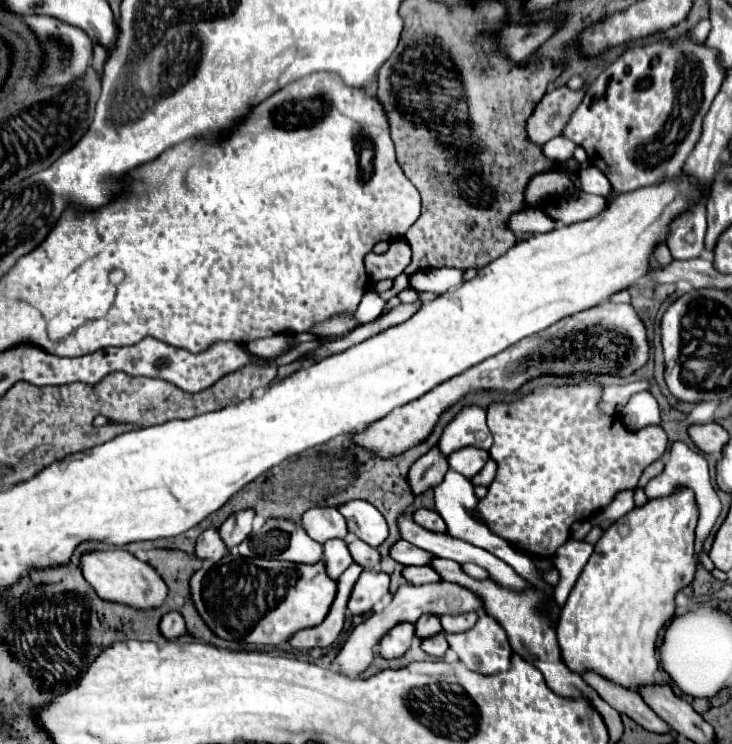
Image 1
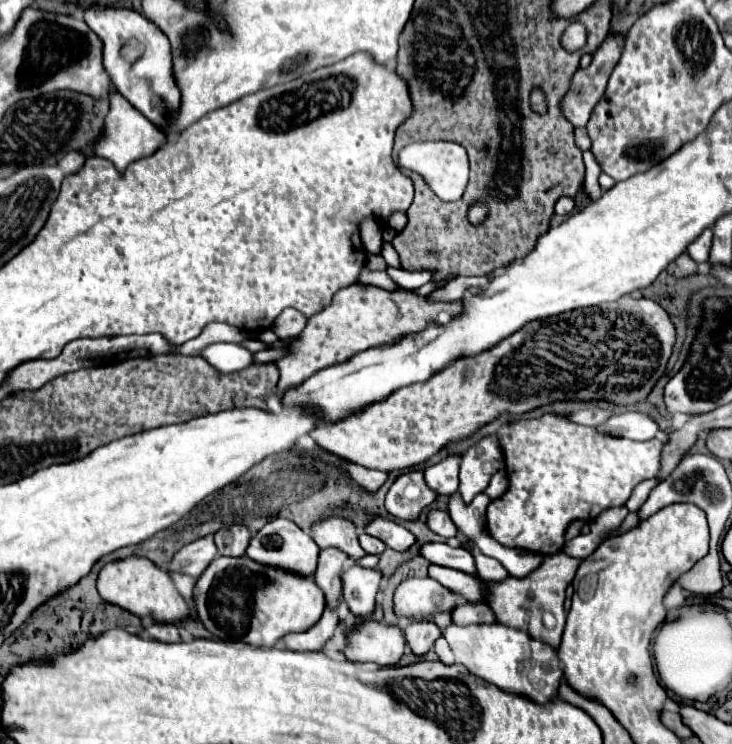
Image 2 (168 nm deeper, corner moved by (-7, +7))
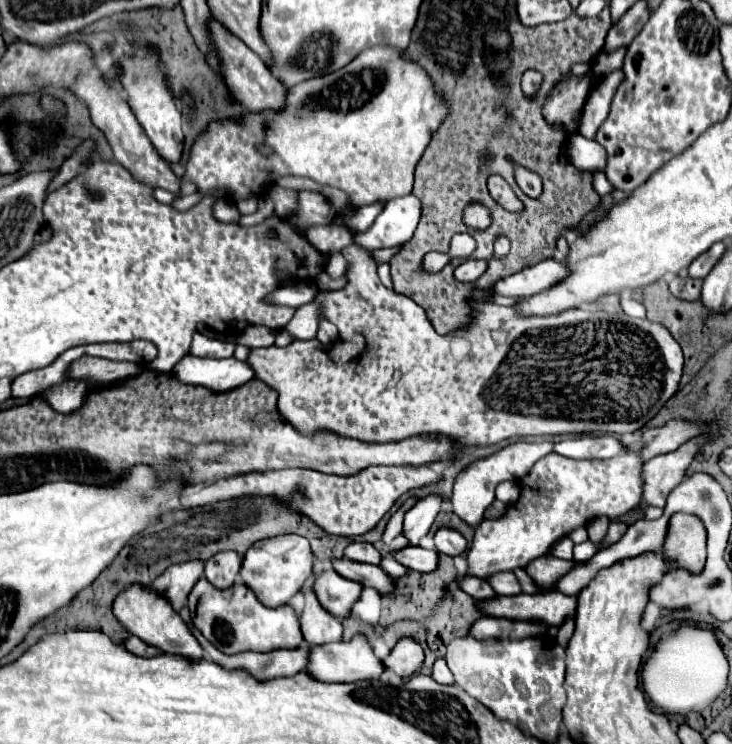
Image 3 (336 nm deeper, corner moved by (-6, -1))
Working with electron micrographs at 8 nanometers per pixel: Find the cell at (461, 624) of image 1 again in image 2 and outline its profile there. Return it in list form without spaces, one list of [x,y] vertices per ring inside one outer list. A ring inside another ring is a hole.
[[[460,603],[452,613],[452,623],[472,625],[472,623],[494,623],[494,613],[486,603]]]

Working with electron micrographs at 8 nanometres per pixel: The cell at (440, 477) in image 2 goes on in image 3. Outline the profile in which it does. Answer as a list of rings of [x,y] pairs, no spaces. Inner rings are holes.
[[[431,495],[431,497],[415,503],[415,507],[411,507],[405,513],[403,535],[407,537],[409,545],[419,545],[419,539],[429,533],[437,513],[441,511],[441,505],[443,505],[443,499]]]

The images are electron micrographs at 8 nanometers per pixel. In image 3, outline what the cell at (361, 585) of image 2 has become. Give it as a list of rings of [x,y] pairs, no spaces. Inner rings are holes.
[[[323,571],[313,581],[315,595],[319,603],[323,603],[323,609],[331,611],[335,617],[347,617],[351,605],[359,599],[361,585],[343,579],[335,571]]]

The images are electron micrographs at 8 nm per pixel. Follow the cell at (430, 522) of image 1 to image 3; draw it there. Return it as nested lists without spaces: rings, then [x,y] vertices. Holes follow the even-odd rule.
[[[439,529],[435,533],[435,547],[439,553],[457,557],[467,549],[467,539],[453,529]]]

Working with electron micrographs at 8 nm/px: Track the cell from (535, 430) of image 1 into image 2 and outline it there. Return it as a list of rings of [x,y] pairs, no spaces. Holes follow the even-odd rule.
[[[544,413],[538,419],[516,419],[508,425],[508,429],[510,433],[496,435],[504,451],[508,489],[502,497],[490,501],[486,511],[490,535],[508,547],[554,555],[562,549],[566,527],[572,521],[592,521],[604,509],[624,505],[640,481],[660,473],[660,453],[664,449],[664,441],[656,437],[648,441],[632,441],[602,435],[596,427],[574,423],[568,415],[560,413]]]

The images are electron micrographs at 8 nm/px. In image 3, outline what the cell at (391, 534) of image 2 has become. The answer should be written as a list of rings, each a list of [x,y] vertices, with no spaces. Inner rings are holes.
[[[405,547],[401,551],[397,551],[393,555],[401,565],[413,569],[413,571],[421,571],[421,573],[431,573],[437,567],[437,559],[439,553],[437,551],[429,551],[423,547]]]

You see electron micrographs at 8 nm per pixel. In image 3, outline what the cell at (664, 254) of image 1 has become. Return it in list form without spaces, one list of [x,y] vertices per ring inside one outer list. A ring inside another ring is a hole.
[[[675,275],[669,281],[671,293],[675,297],[683,299],[683,301],[699,301],[699,297],[701,297],[701,285],[703,285],[703,281],[691,279],[687,275]]]

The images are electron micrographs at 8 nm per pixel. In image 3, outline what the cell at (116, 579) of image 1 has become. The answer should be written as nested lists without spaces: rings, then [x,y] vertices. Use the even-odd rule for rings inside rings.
[[[139,585],[129,587],[127,591],[117,595],[113,603],[113,613],[131,635],[137,635],[139,639],[147,641],[151,647],[159,647],[161,653],[181,655],[191,661],[203,659],[203,649],[197,643],[197,639],[191,635],[189,627],[183,623],[179,613],[173,611],[169,601],[161,595],[155,595],[155,591],[149,591],[147,587],[139,587]]]

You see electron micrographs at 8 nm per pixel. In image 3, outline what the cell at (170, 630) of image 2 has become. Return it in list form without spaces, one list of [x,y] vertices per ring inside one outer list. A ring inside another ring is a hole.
[[[129,635],[125,641],[123,641],[123,647],[127,651],[131,651],[133,655],[139,655],[139,657],[155,657],[159,655],[159,651],[155,647],[149,647],[147,643],[143,643],[139,637],[135,635]]]

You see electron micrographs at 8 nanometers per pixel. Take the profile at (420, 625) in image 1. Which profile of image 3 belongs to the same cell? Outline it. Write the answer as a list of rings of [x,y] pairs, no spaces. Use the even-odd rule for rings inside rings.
[[[401,639],[381,663],[399,677],[411,677],[423,663],[423,649],[413,639]]]

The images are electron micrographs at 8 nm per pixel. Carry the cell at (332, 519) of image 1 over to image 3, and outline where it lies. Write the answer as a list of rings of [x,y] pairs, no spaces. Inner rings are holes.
[[[335,559],[333,569],[349,579],[357,581],[363,587],[371,587],[379,591],[381,595],[395,595],[395,579],[391,579],[379,565],[369,565],[369,563],[355,563],[349,559]]]

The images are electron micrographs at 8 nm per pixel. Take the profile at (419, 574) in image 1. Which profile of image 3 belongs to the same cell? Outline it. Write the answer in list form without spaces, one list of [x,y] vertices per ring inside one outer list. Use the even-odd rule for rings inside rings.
[[[545,591],[537,595],[519,593],[513,597],[495,597],[491,601],[479,601],[483,613],[491,617],[539,621],[549,627],[561,627],[565,619],[577,613],[577,595],[563,595],[559,591]]]

